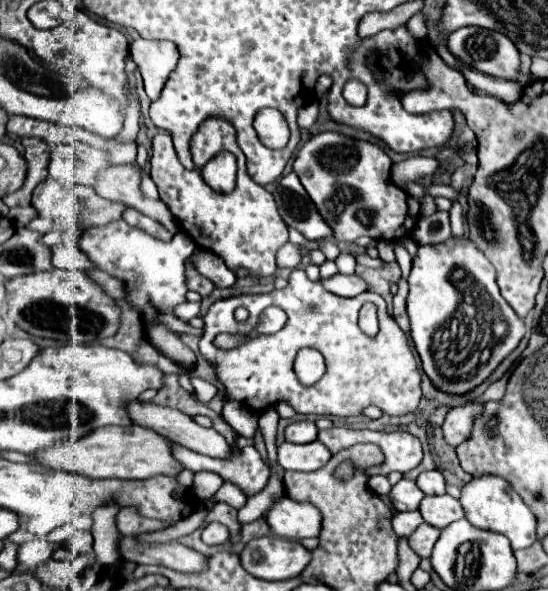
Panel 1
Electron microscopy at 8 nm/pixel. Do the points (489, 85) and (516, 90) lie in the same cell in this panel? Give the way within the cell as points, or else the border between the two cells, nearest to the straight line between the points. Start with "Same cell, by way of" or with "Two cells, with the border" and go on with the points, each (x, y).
Same cell, by way of (503, 90)

